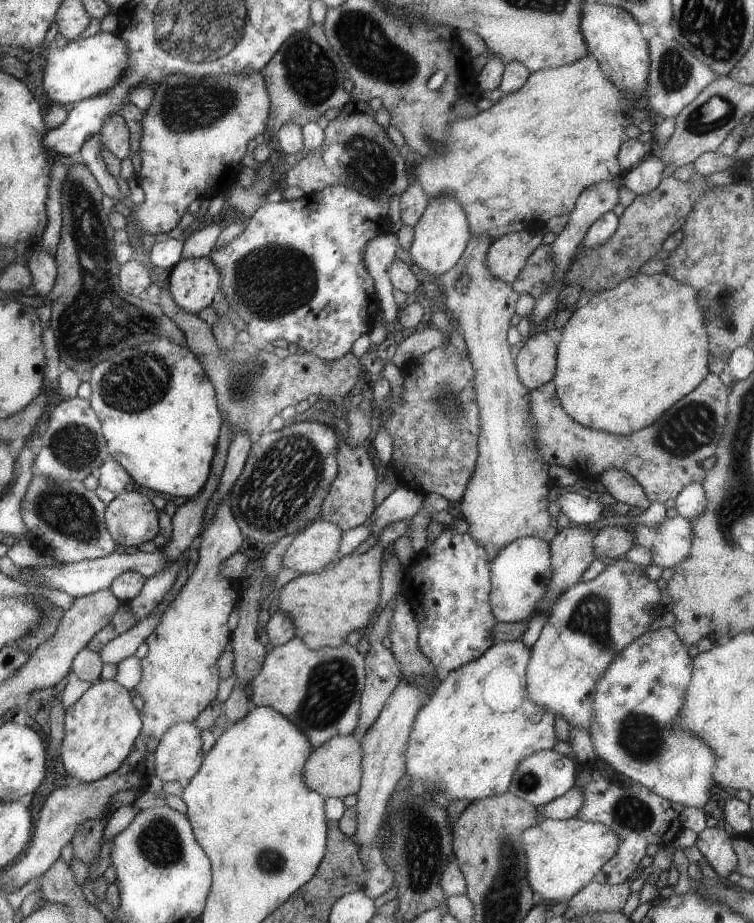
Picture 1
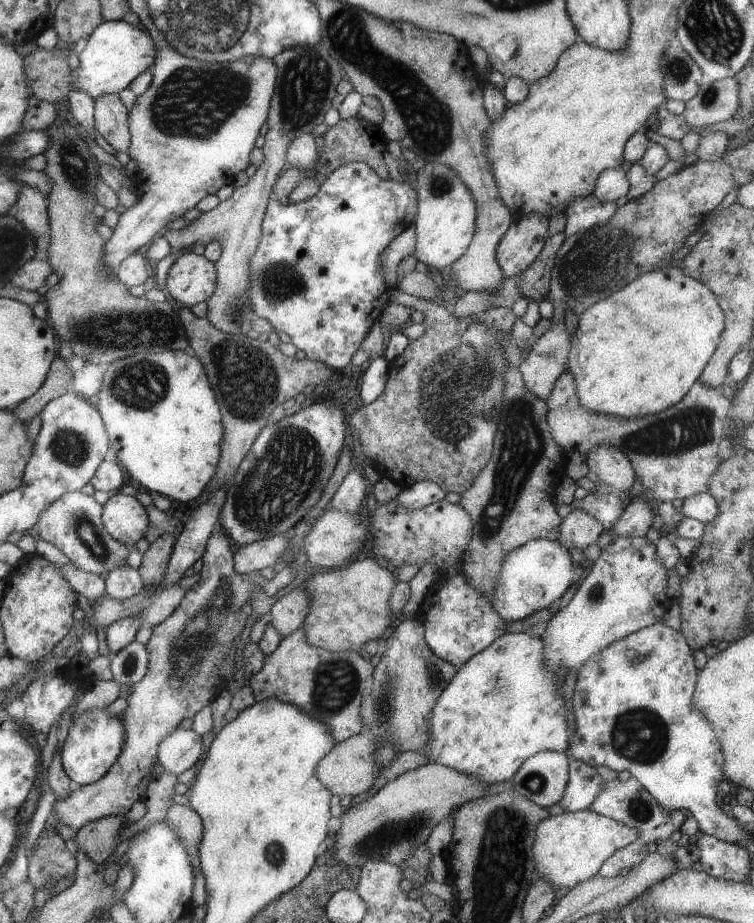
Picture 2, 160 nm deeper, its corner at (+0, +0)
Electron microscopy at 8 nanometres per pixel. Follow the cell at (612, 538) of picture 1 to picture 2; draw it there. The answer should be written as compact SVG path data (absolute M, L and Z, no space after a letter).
M633 497L618 520L605 531L624 537L643 537L652 524L652 516L647 500Z

